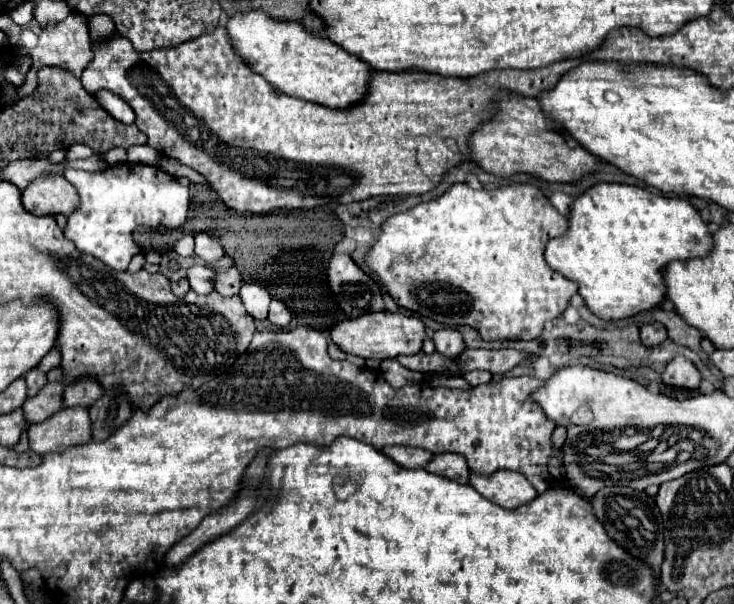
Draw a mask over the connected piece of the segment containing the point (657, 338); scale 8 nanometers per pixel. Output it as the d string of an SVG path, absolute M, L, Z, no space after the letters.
M650 323L650 325L644 325L640 329L640 337L642 337L642 343L646 347L656 347L660 345L668 335L666 335L666 329L662 323Z

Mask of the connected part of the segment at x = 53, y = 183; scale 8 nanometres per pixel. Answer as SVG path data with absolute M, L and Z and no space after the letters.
M60 175L40 177L22 191L22 205L34 215L70 215L78 207L78 191Z

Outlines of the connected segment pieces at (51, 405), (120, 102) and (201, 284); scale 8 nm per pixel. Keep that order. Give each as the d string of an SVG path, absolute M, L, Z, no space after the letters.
M46 383L36 397L26 399L26 403L22 405L26 419L30 423L42 423L46 421L46 417L52 417L54 413L58 413L58 409L64 407L62 393L64 393L62 383Z
M98 91L96 93L96 99L98 103L116 119L116 121L122 121L122 123L134 123L134 111L132 107L116 93L110 93L110 91Z
M194 265L188 269L188 281L190 287L198 293L198 295L206 295L214 291L214 271L208 269L206 265Z

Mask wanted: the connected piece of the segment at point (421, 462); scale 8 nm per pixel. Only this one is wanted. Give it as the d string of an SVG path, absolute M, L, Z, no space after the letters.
M394 445L394 447L386 447L382 449L382 453L390 459L394 459L398 465L406 467L406 469L416 469L416 467L424 467L432 455L424 449L418 447L404 447L404 445Z

